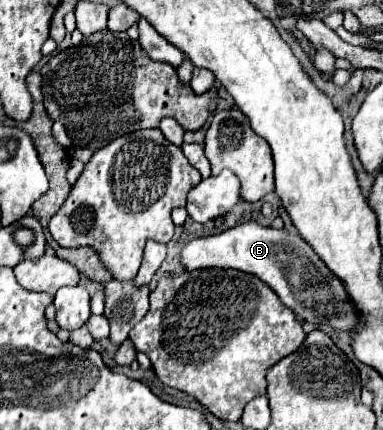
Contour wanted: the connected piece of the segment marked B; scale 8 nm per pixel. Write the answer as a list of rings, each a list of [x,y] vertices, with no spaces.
[[[247,221],[223,233],[189,241],[181,249],[181,265],[185,271],[219,267],[253,273],[265,281],[295,315],[315,327],[329,329],[331,325],[333,329],[343,331],[353,331],[357,327],[357,311],[353,309],[345,287],[337,281],[337,277],[333,277],[333,273],[329,273],[319,255],[295,231],[277,231],[273,227]]]

